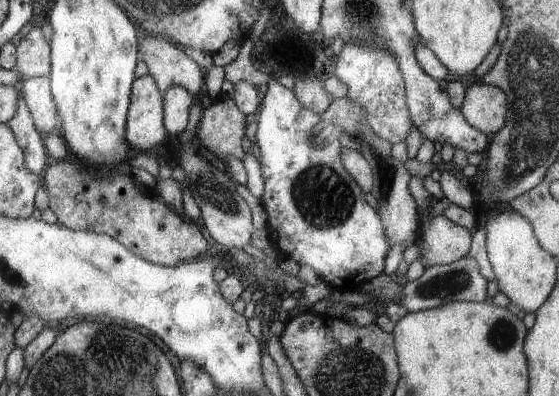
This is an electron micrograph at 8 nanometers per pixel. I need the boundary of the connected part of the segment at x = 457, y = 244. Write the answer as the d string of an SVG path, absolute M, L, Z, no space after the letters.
M430 197L427 209L421 211L420 231L418 232L418 257L425 261L424 269L429 266L439 264L449 264L466 256L469 253L469 243L473 231L463 229L460 225L449 221L443 214L429 216L432 202L436 202L435 197Z

